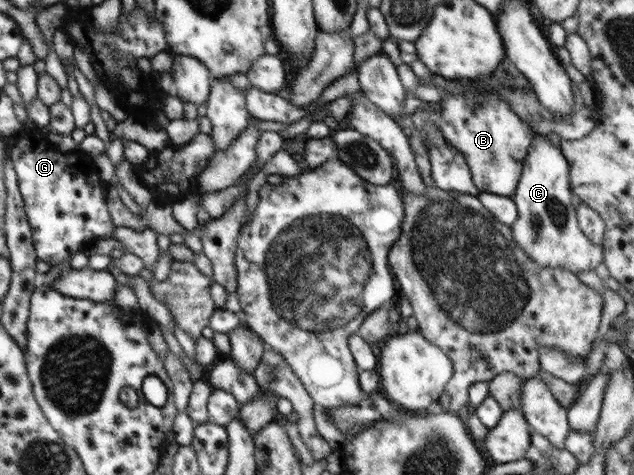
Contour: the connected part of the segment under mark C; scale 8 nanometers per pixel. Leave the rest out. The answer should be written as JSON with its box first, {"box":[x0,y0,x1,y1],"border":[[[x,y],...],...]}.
{"box":[511,134,603,273],"border":[[[537,134],[523,163],[516,193],[513,195],[518,217],[511,225],[514,241],[540,267],[563,267],[572,273],[595,269],[603,261],[603,246],[593,244],[584,235],[572,206],[569,179],[570,164],[564,154],[548,142],[546,134]]]}

